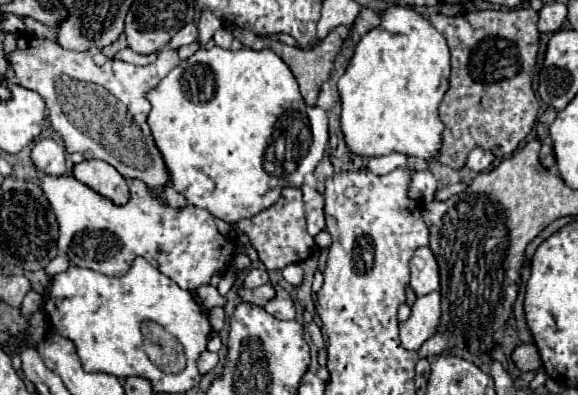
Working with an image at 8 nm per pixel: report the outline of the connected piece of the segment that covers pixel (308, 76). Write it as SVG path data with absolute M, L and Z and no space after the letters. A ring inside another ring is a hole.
M337 26L335 30L331 30L331 32L327 34L327 38L325 38L325 40L317 42L317 44L315 44L315 46L311 46L309 50L301 50L301 48L287 46L287 44L283 44L283 42L275 40L275 38L265 38L265 36L259 36L259 34L255 34L255 32L247 30L247 28L243 28L243 30L241 30L239 40L243 42L243 46L249 46L249 48L253 48L253 50L271 48L275 54L279 54L279 56L281 56L281 58L289 64L289 68L291 68L293 76L297 78L299 88L301 88L301 96L305 98L305 102L307 102L309 106L315 106L315 102L317 102L317 94L319 94L319 90L321 90L323 82L325 82L325 80L329 80L329 74L331 74L331 68L333 68L333 60L335 60L337 52L339 52L339 48L341 48L343 40L347 38L347 34L349 34L349 28L347 28L347 26Z

